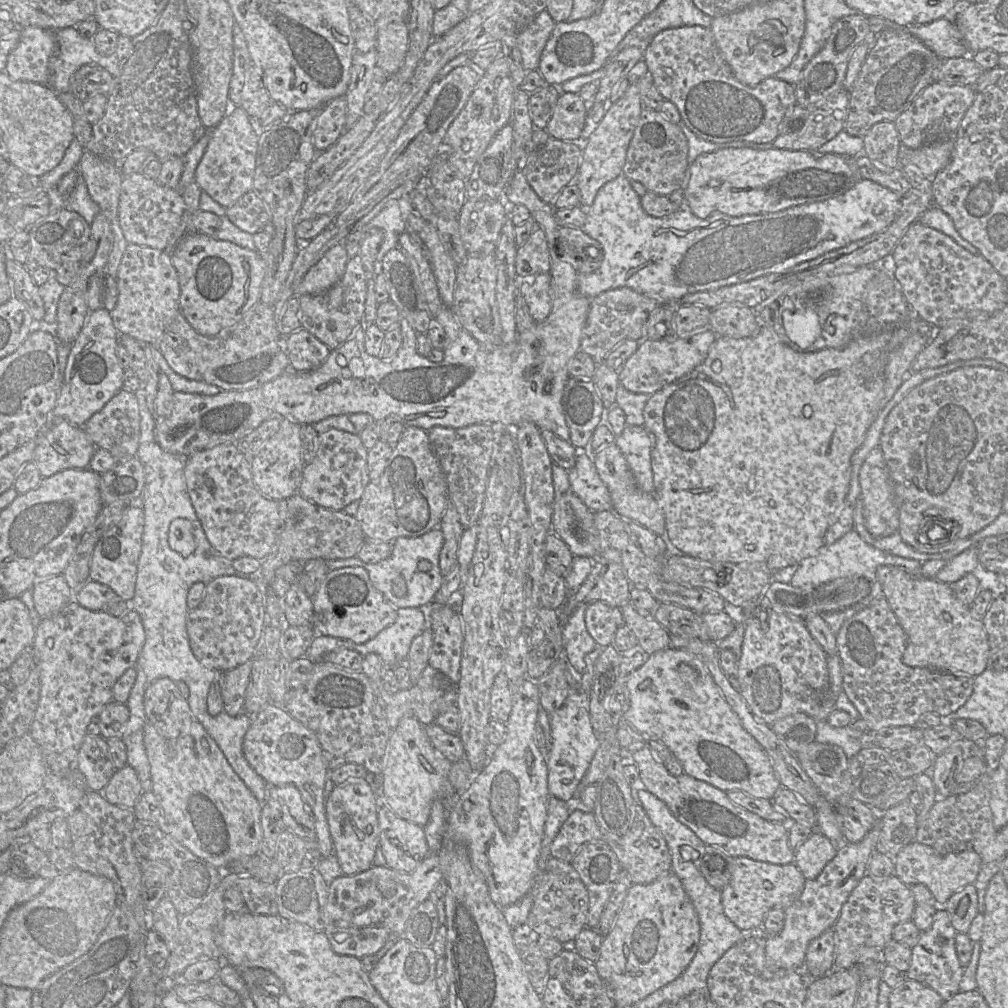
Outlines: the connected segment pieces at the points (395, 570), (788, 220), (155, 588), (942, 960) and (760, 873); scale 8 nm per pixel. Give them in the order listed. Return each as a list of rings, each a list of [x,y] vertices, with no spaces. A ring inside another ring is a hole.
[[[439,527],[432,529],[419,537],[399,537],[393,541],[391,555],[375,564],[367,564],[357,557],[326,561],[329,570],[345,567],[361,567],[368,573],[373,586],[396,608],[419,607],[426,608],[442,587],[443,576],[440,572],[440,552],[444,545],[443,532]],[[420,561],[428,561],[431,569],[420,571]]]
[[[622,173],[602,186],[593,204],[586,209],[585,223],[581,229],[601,244],[603,260],[595,271],[578,274],[578,291],[591,300],[609,289],[629,287],[661,300],[664,304],[674,304],[688,294],[713,291],[786,271],[879,233],[894,220],[901,199],[902,196],[896,192],[870,179],[859,179],[841,195],[778,212],[738,217],[718,212],[703,219],[695,216],[687,208],[679,208],[669,216],[657,218],[644,211],[641,197],[632,188],[630,179]]]
[[[141,387],[134,394],[138,401],[141,418],[137,458],[145,470],[145,485],[139,498],[144,512],[144,530],[135,593],[128,603],[130,608],[140,616],[145,632],[145,643],[135,665],[136,680],[126,702],[130,715],[121,739],[126,746],[127,764],[136,771],[142,790],[152,792],[150,764],[144,746],[144,726],[147,722],[144,694],[149,685],[158,678],[166,677],[173,682],[183,681],[189,687],[187,701],[194,717],[213,738],[235,773],[262,805],[265,804],[268,784],[249,765],[243,754],[243,741],[252,718],[244,713],[232,717],[224,709],[217,716],[209,714],[208,692],[220,672],[203,666],[191,650],[186,629],[186,617],[189,611],[187,595],[190,587],[196,582],[207,584],[217,577],[232,575],[251,579],[264,596],[267,594],[267,588],[270,587],[280,599],[284,599],[294,582],[276,577],[267,585],[260,571],[250,575],[242,574],[235,570],[232,561],[220,555],[212,547],[187,492],[184,477],[185,459],[166,452],[158,445],[155,440],[155,421],[147,407],[145,391]],[[178,518],[188,520],[194,529],[196,549],[189,556],[182,556],[169,546],[169,527],[172,521]]]
[[[945,905],[933,907],[936,909],[936,913],[932,927],[930,930],[921,933],[918,944],[911,949],[911,965],[904,973],[908,979],[916,980],[931,987],[941,996],[943,1001],[947,1001],[959,992],[964,967],[959,962],[955,947],[957,931],[952,925]]]
[[[733,857],[733,870],[729,884],[721,891],[725,915],[744,932],[758,930],[773,909],[786,909],[802,893],[806,878],[795,863],[773,864],[748,857]]]

